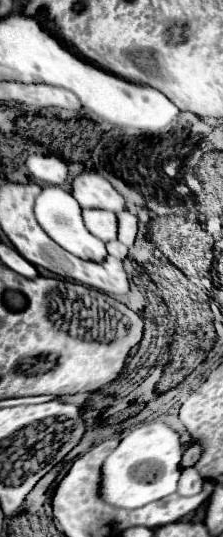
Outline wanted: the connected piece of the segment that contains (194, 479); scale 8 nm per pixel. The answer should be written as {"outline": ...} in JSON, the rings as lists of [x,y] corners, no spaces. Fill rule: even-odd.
{"outline":[[[186,468],[182,472],[180,482],[178,482],[178,494],[180,496],[194,496],[194,494],[202,492],[202,484],[204,484],[204,480],[200,478],[200,474],[194,468]]]}

